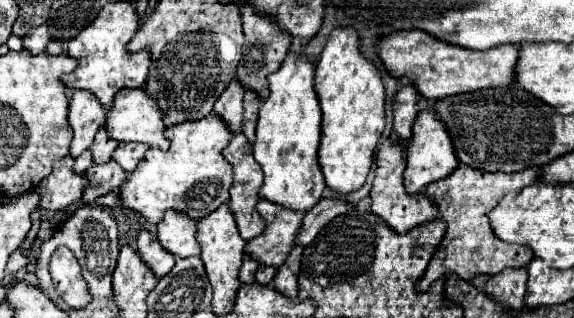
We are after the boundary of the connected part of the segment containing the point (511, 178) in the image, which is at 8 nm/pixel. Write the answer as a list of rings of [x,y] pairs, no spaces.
[[[459,165],[449,177],[433,181],[425,187],[437,207],[439,217],[447,221],[447,231],[439,243],[435,255],[423,279],[417,283],[417,291],[427,291],[437,279],[447,273],[457,273],[463,279],[473,279],[477,273],[495,275],[507,267],[525,267],[533,259],[533,251],[523,245],[509,245],[495,237],[493,227],[489,227],[489,211],[503,199],[503,195],[519,191],[541,179],[541,169],[523,169],[517,173],[483,173],[481,169],[469,169],[469,165]]]

